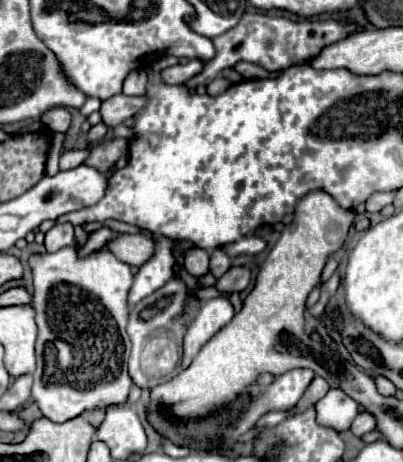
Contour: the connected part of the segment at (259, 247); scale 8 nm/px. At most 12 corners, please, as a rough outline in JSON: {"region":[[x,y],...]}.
{"region":[[251,235],[225,245],[229,257],[259,255],[265,239]]}

